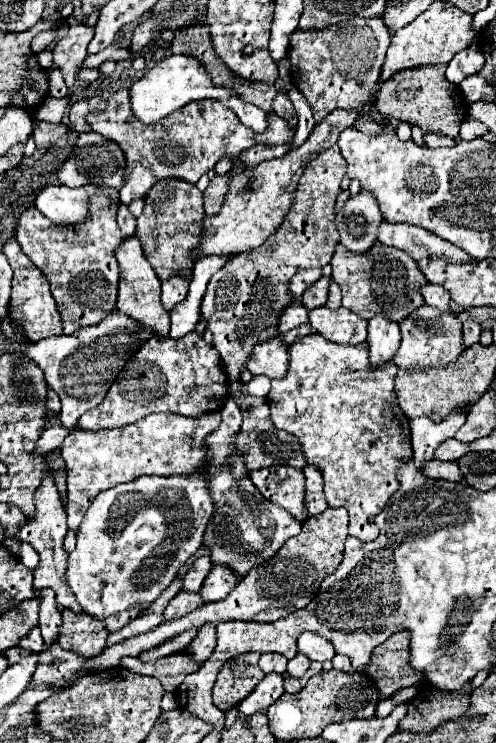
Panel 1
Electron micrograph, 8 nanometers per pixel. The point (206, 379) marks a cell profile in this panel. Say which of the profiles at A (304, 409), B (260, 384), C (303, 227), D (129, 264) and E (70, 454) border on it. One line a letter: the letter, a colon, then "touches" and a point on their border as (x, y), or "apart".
A: apart
B: apart
C: touches (221, 361)
D: touches (160, 338)
E: touches (147, 415)

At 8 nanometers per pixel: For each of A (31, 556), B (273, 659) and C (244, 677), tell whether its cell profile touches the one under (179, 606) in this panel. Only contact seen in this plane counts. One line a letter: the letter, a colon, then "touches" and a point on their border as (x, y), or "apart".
A: apart
B: apart
C: apart

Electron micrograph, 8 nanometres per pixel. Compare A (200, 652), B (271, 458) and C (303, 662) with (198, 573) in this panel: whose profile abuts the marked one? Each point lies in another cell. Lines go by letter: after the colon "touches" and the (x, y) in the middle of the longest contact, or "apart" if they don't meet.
A: apart
B: apart
C: apart

